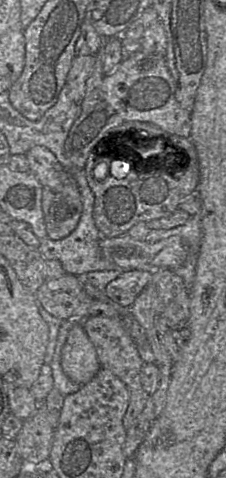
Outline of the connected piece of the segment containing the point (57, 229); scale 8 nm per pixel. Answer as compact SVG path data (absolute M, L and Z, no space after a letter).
M73 180L63 184L60 191L54 192L53 205L45 227L47 237L60 240L72 233L82 215L82 201L77 183Z

